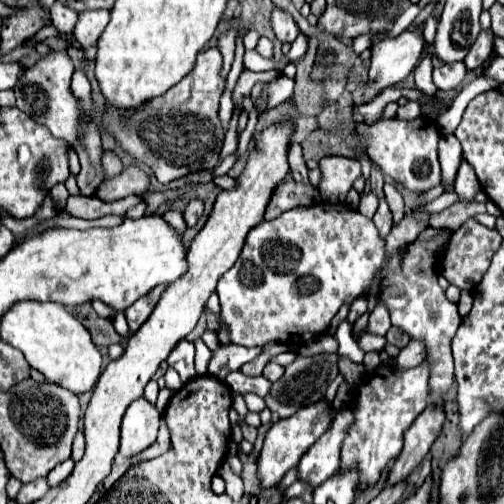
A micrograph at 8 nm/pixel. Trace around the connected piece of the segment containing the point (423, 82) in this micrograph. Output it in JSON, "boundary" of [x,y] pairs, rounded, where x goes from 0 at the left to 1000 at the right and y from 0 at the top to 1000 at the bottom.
{"boundary":[[[841,109],[841,117],[833,121],[833,129],[821,141],[821,157],[825,157],[825,175],[837,185],[861,188],[865,185],[865,169],[857,165],[857,109]]]}

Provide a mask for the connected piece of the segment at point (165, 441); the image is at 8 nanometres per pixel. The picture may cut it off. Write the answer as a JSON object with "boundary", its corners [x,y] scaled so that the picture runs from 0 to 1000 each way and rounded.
{"boundary":[[[321,835],[317,839],[317,855],[313,855],[313,871],[294,891],[278,895],[270,907],[278,907],[278,911],[306,911],[306,907],[321,903],[333,887],[337,887],[337,863],[333,863],[333,851],[329,851],[329,843]]]}

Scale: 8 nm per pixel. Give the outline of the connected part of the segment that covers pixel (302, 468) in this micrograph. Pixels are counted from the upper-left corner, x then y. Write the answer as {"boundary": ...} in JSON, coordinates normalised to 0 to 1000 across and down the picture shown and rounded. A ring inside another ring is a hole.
{"boundary":[[[683,808],[667,819],[667,831],[659,835],[655,851],[595,911],[591,919],[595,954],[611,954],[619,966],[631,966],[651,946],[659,946],[659,938],[667,938],[675,923],[675,883],[690,863],[690,851],[698,847],[698,835],[702,835],[698,808]]]}

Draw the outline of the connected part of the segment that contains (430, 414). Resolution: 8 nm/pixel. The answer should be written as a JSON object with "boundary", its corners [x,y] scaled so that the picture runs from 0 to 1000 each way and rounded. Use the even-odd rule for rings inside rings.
{"boundary":[[[849,808],[841,812],[841,819],[833,819],[833,827],[802,859],[802,887],[770,938],[766,966],[778,966],[810,950],[810,942],[849,903],[861,871],[877,851],[877,839],[881,839],[877,808]]]}

